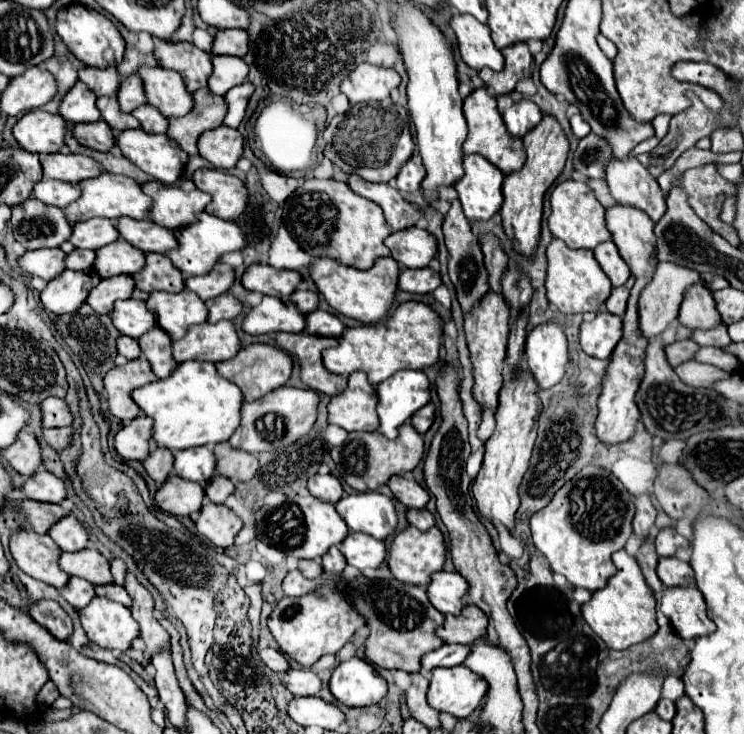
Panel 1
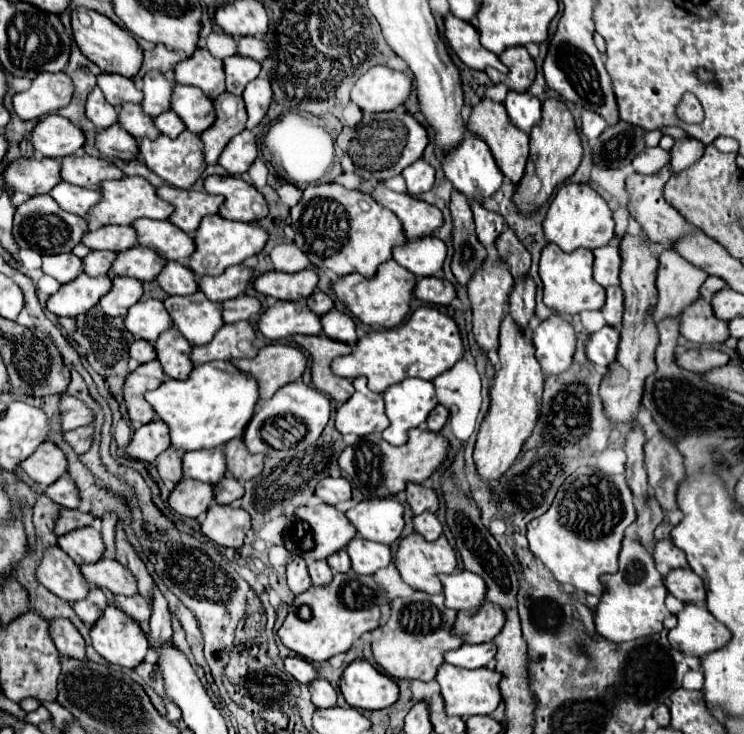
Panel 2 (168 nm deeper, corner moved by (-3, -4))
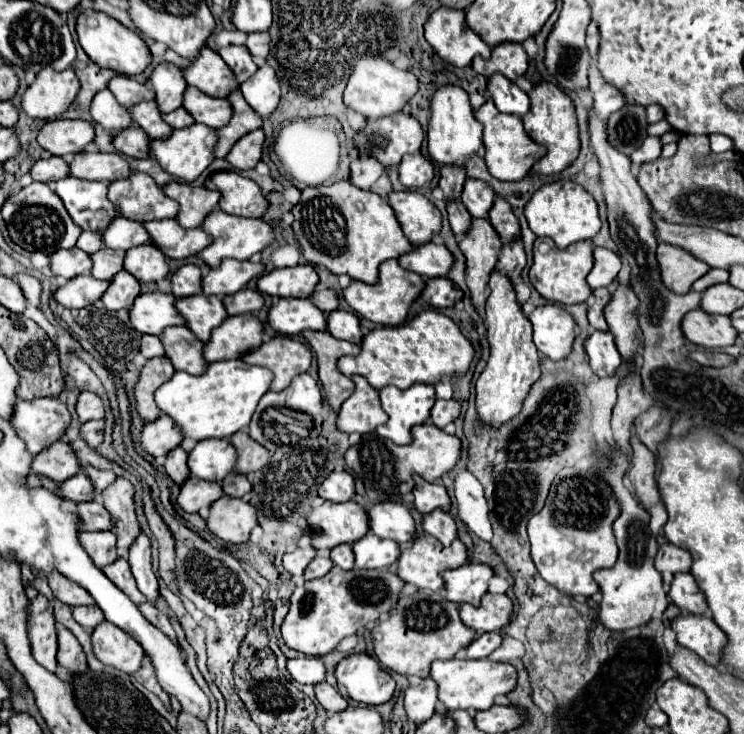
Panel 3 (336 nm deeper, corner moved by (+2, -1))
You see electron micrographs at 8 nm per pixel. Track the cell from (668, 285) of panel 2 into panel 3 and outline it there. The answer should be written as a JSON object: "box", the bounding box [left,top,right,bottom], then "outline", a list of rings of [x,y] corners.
{"box":[657,244,709,294],"outline":[[[659,244],[657,262],[665,288],[675,294],[687,294],[691,290],[691,284],[709,270],[707,264],[695,260],[689,252],[683,252],[681,248],[669,244]]]}

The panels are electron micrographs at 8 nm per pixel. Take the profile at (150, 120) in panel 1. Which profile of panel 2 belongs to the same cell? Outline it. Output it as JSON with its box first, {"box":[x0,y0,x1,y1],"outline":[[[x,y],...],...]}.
{"box":[154,111,186,137],"outline":[[[166,111],[166,113],[158,115],[158,117],[154,119],[154,123],[156,123],[156,127],[160,129],[160,133],[164,133],[164,135],[168,135],[168,137],[178,137],[178,135],[186,129],[184,121],[182,121],[174,111]]]}

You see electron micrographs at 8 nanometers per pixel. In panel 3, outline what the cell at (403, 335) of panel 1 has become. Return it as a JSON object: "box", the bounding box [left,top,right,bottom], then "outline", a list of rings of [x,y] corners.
{"box":[337,310,473,390],"outline":[[[423,310],[401,326],[383,326],[363,336],[361,352],[357,356],[339,358],[337,366],[345,376],[363,376],[367,382],[381,390],[383,386],[397,386],[401,390],[415,382],[435,384],[441,376],[465,374],[473,360],[473,346],[461,334],[459,326],[437,310]]]}

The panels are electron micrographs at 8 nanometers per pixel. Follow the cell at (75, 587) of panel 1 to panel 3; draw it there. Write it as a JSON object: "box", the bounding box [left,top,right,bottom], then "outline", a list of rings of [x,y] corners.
{"box":[73,606,105,632],"outline":[[[75,606],[73,608],[73,618],[83,626],[87,628],[89,632],[101,624],[105,618],[103,618],[103,612],[99,606]]]}

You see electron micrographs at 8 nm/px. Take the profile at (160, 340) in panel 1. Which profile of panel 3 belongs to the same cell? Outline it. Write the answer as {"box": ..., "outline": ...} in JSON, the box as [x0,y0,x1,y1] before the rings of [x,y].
{"box":[161,326,207,374],"outline":[[[169,326],[161,336],[165,356],[173,362],[175,370],[187,374],[203,374],[207,362],[203,360],[203,342],[187,326]]]}

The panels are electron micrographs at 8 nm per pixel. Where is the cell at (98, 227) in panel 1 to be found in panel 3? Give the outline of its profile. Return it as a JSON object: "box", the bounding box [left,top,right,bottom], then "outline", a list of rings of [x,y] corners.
{"box":[99,218,149,250],"outline":[[[115,218],[99,234],[101,234],[103,246],[119,248],[119,250],[129,250],[129,248],[133,248],[137,244],[149,242],[149,234],[143,228],[143,224],[131,222],[131,220],[123,220],[123,218]]]}

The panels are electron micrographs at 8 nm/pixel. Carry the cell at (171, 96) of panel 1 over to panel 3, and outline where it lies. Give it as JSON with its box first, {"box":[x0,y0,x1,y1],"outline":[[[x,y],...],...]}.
{"box":[183,86,231,128],"outline":[[[187,86],[183,108],[195,118],[195,122],[201,122],[209,128],[221,128],[231,118],[231,106],[225,98],[211,98],[195,86]]]}

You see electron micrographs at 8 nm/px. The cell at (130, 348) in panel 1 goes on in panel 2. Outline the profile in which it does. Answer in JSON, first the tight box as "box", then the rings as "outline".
{"box":[130,339,156,363],"outline":[[[138,339],[130,345],[130,357],[134,357],[138,363],[148,363],[156,359],[156,349],[152,343],[146,343],[144,339]]]}

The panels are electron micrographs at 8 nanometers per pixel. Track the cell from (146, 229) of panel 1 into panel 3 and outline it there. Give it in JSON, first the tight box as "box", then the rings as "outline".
{"box":[143,220,211,258],"outline":[[[177,220],[145,222],[143,226],[149,232],[153,244],[169,258],[187,258],[211,244],[211,238],[205,236],[201,228],[185,230]]]}

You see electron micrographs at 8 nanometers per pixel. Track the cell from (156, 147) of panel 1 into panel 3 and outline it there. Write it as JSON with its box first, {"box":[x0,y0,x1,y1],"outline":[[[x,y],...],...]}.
{"box":[151,124,215,182],"outline":[[[191,124],[183,130],[173,130],[173,134],[165,140],[151,140],[151,154],[159,162],[159,166],[185,180],[195,182],[199,174],[213,162],[213,146],[215,146],[215,130],[205,124]]]}

